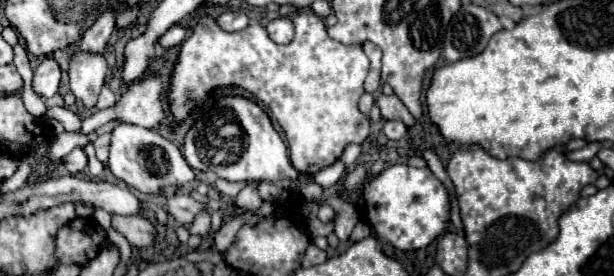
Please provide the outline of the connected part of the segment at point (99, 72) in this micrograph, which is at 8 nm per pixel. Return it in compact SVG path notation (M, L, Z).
M72 53L70 57L70 91L86 107L96 107L98 93L104 85L106 59L102 55Z

